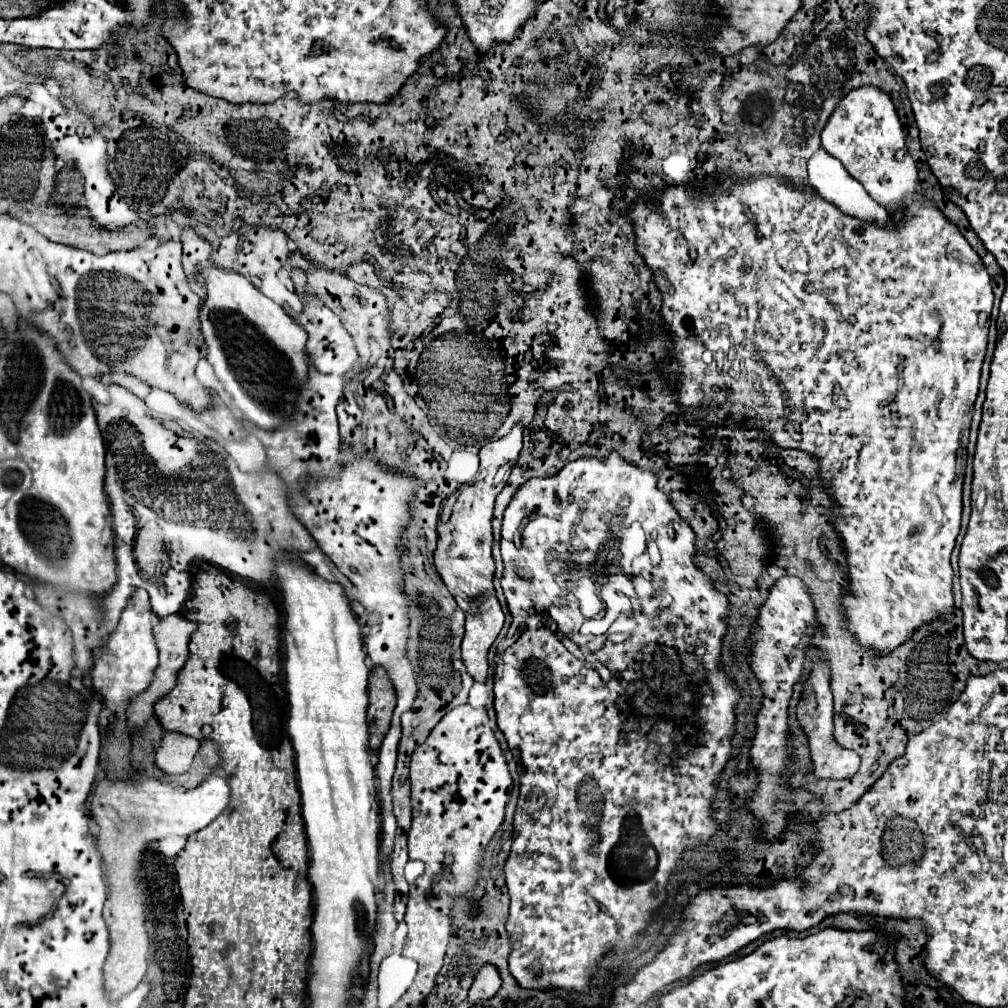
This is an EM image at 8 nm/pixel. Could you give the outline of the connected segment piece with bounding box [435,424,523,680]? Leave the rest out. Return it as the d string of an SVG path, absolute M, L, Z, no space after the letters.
M515 426L507 436L497 442L489 442L479 450L481 466L479 474L475 474L469 482L461 484L453 496L443 500L443 508L439 514L437 534L439 544L435 548L435 568L441 574L445 586L455 598L457 606L465 612L465 636L463 636L463 662L473 680L487 680L489 664L487 652L495 642L497 634L503 628L503 612L501 604L495 596L493 588L493 572L495 562L491 556L493 534L491 534L491 516L497 494L503 490L509 474L519 458L523 444L523 426Z

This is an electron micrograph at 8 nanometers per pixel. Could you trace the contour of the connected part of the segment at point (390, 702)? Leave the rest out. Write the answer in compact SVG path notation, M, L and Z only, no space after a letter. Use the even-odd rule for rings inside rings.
M373 668L369 674L369 708L367 708L367 724L369 724L369 744L377 754L381 742L389 730L391 716L397 704L395 688L383 668Z

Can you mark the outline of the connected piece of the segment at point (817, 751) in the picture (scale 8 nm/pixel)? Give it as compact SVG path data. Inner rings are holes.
M823 658L813 660L813 668L809 674L809 680L803 684L803 694L797 704L797 722L803 728L807 740L809 740L809 750L811 750L811 762L813 762L813 778L825 780L825 778L851 778L861 764L861 758L857 752L847 750L837 744L833 736L833 696L829 688L831 672L829 664L825 664Z

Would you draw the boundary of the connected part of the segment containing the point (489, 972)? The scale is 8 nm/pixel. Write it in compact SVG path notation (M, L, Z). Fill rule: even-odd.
M483 964L483 968L477 972L473 986L469 990L469 1000L471 1002L489 1000L497 994L499 988L501 988L501 978L499 978L497 968L493 964Z

